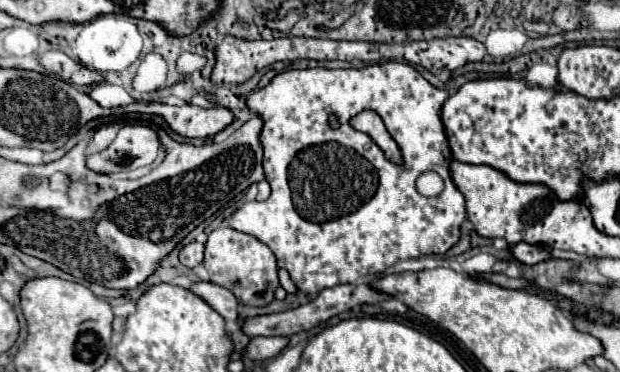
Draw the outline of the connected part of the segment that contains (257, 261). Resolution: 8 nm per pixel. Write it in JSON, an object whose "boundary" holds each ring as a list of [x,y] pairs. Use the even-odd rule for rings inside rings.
{"boundary":[[[217,227],[205,243],[205,261],[203,261],[209,281],[229,289],[239,303],[247,307],[267,307],[275,299],[279,287],[277,261],[273,251],[259,239],[235,231],[231,227]]]}

